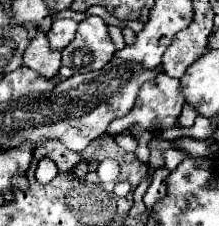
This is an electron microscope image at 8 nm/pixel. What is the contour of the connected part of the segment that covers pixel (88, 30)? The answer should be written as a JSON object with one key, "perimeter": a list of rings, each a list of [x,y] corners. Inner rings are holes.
{"perimeter":[[[87,17],[79,23],[75,39],[61,53],[63,65],[71,67],[75,73],[103,69],[115,53],[105,21],[101,17]]]}

